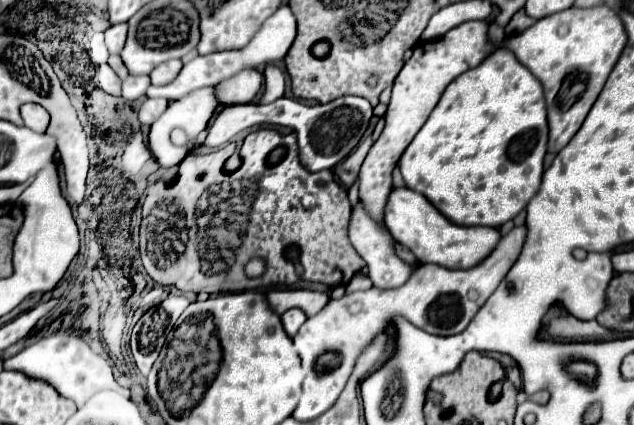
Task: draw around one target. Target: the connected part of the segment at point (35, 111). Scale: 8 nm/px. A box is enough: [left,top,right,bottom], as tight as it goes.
[21,103,49,133]

